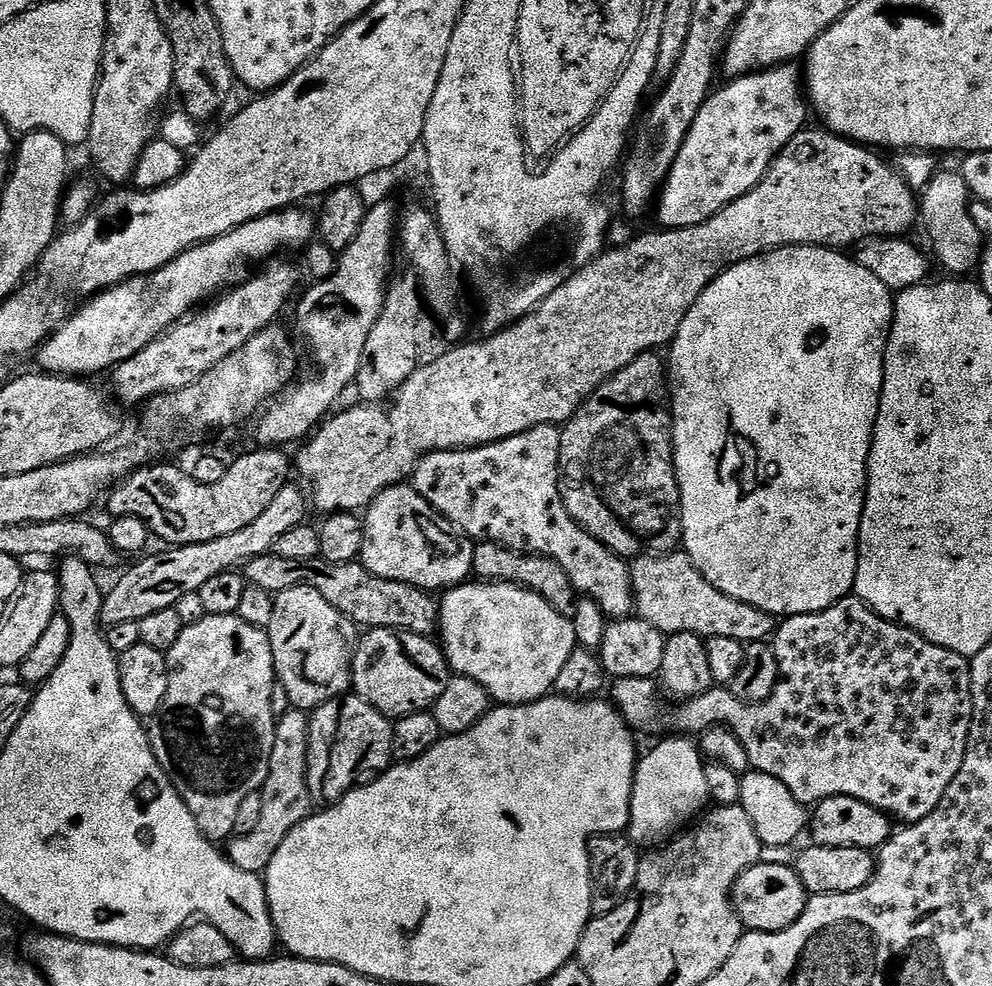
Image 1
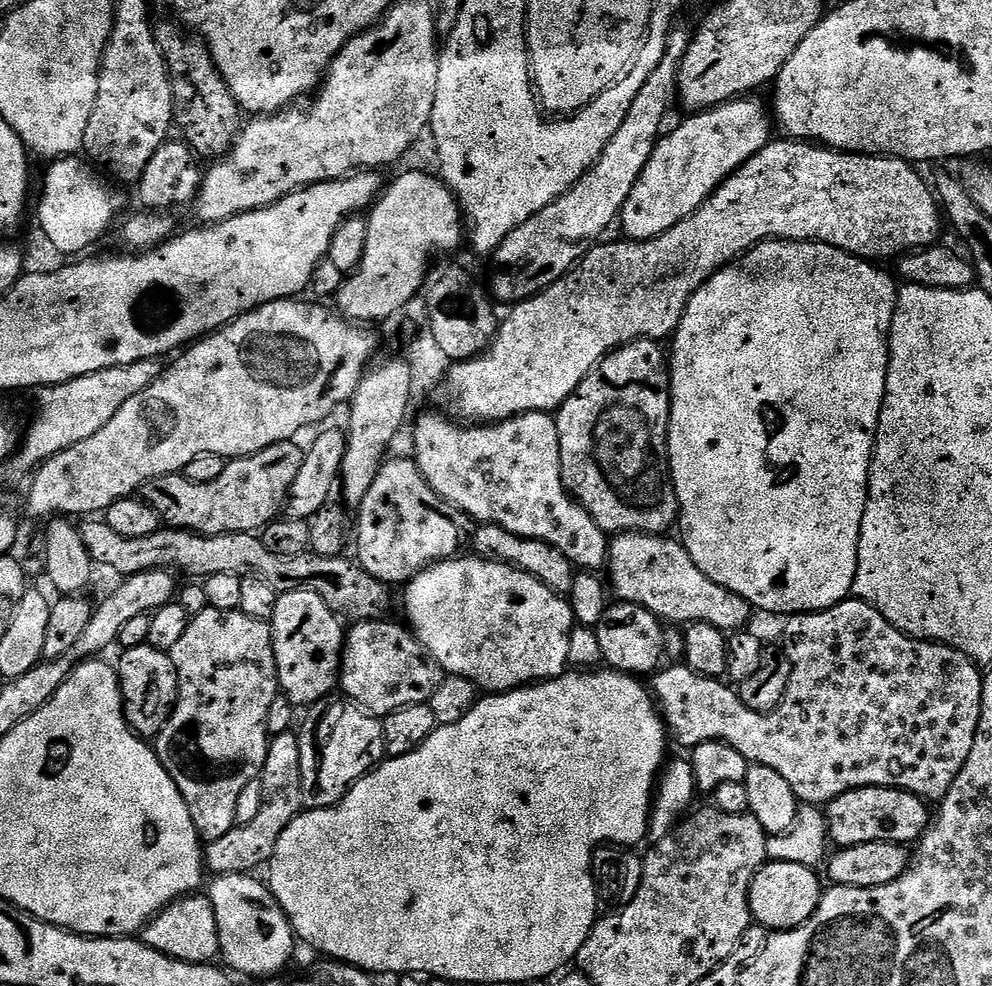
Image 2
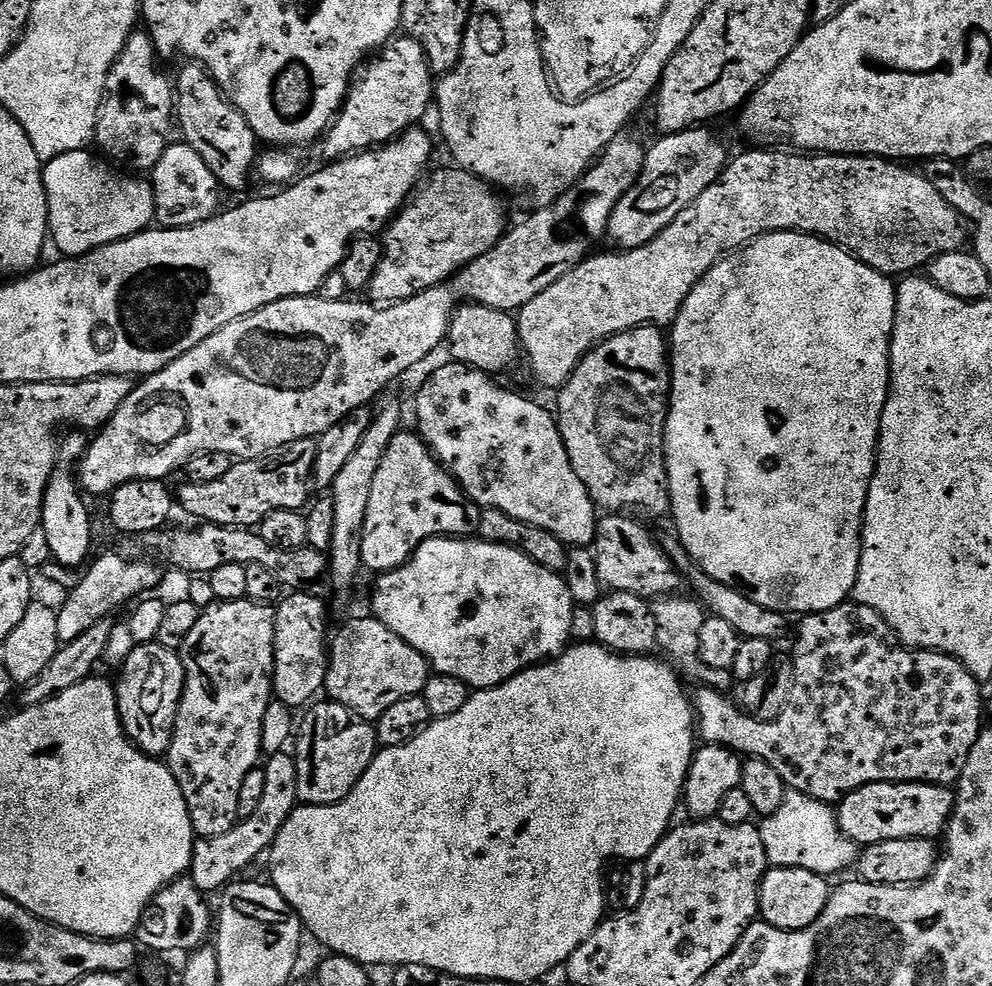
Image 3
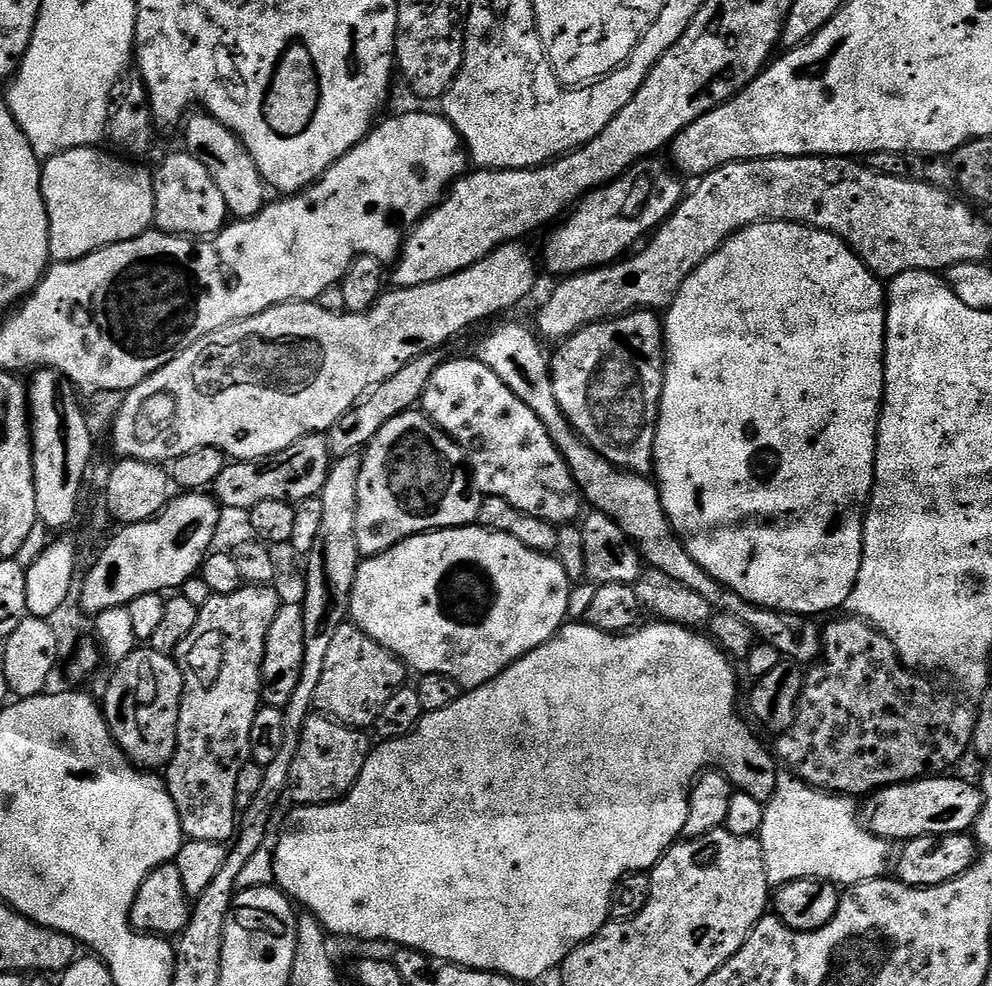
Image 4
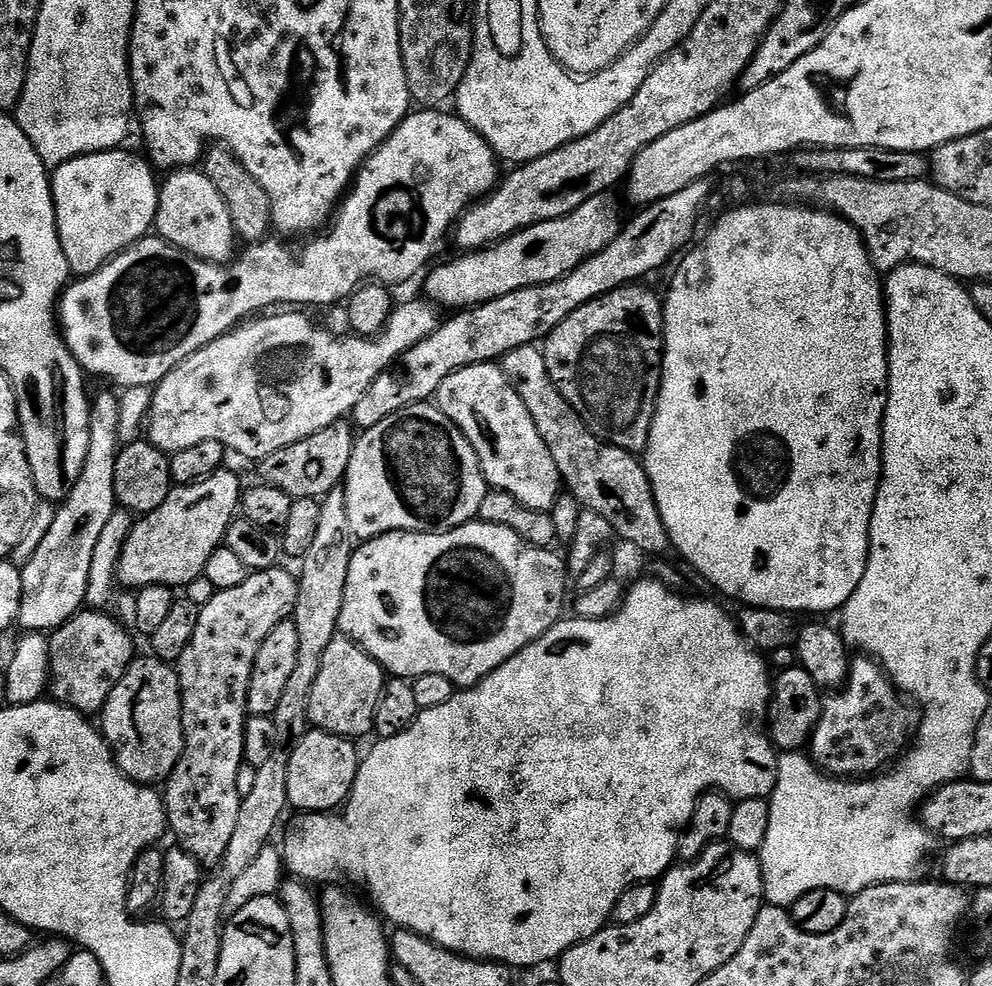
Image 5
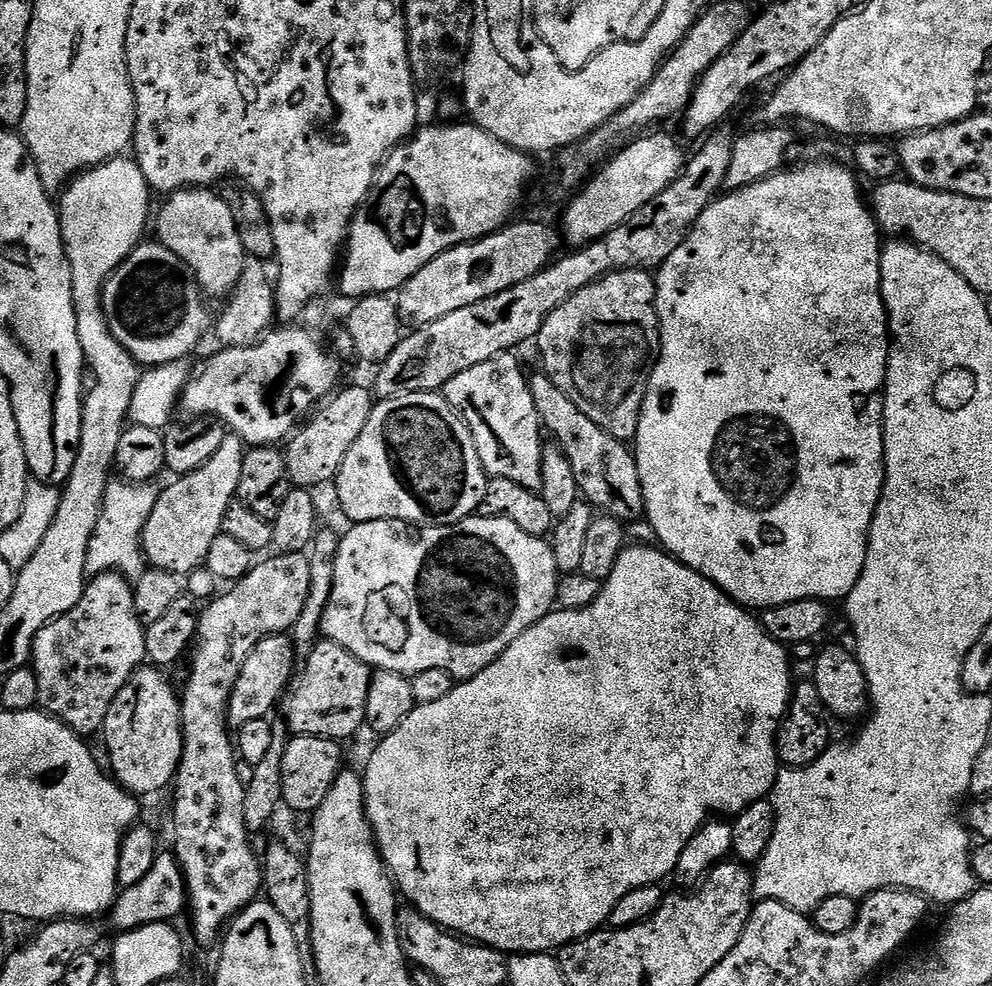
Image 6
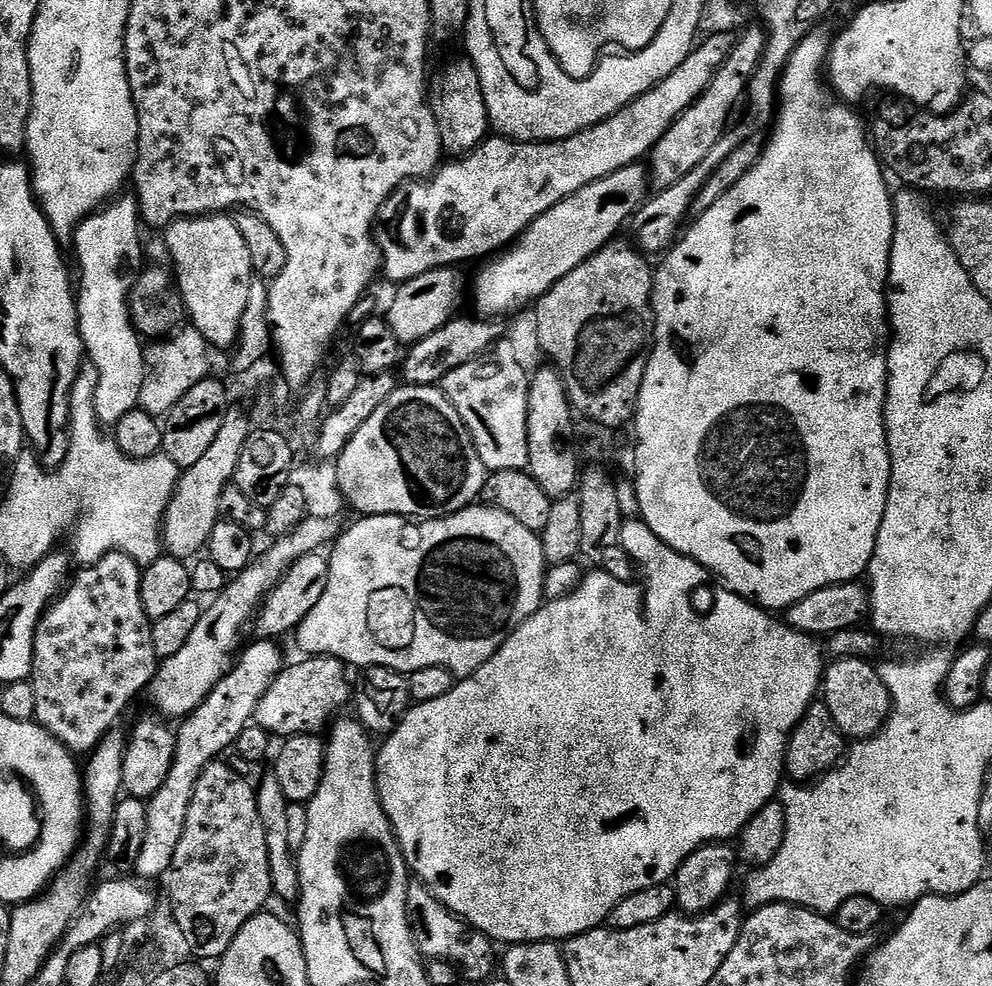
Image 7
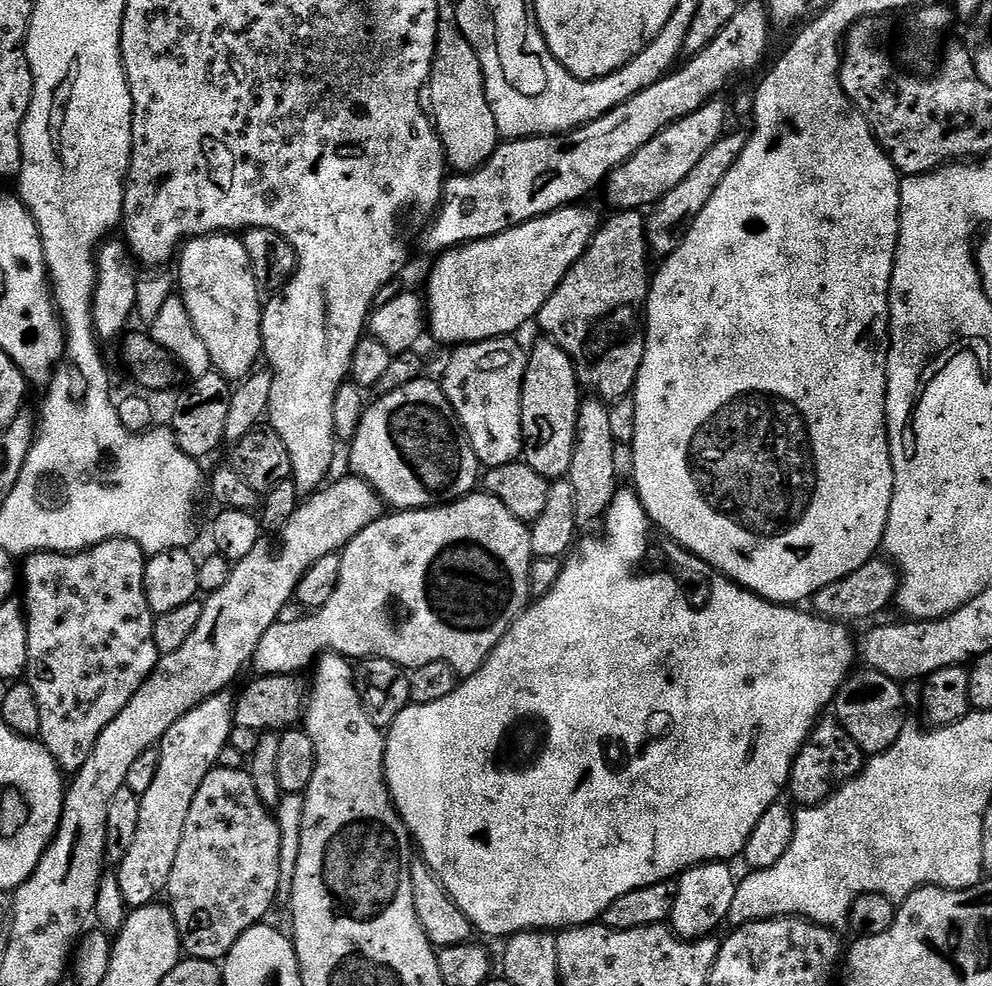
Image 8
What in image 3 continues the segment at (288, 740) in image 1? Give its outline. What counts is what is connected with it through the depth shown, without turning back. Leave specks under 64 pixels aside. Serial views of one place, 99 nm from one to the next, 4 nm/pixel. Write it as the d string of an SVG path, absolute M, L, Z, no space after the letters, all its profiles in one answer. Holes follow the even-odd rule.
M287 751L267 757L262 764L265 772L266 786L263 787L262 798L255 807L254 814L241 819L226 834L206 836L197 839L192 845L192 866L190 879L198 890L205 894L219 893L225 886L233 883L243 868L248 868L260 855L267 853L278 838L282 826L290 818L290 814L298 807L298 770L295 755Z

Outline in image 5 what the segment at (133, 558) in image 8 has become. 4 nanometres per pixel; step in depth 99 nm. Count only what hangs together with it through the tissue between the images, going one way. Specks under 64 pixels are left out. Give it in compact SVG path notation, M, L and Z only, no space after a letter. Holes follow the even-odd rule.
M81 610L48 636L48 674L50 696L57 704L65 704L85 714L99 714L115 684L126 674L134 659L129 629L120 621L99 610Z

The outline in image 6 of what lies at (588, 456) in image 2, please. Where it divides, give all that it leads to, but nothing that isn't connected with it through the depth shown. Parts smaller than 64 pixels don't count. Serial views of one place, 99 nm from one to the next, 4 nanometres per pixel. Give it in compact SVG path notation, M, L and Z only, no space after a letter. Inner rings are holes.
M629 268L627 272L617 272L602 280L597 280L589 288L583 288L578 295L568 299L558 311L550 313L542 330L536 336L534 344L535 347L540 347L540 360L544 363L543 371L552 379L554 386L558 390L562 390L562 394L566 394L566 398L570 398L570 402L574 402L574 406L578 406L578 410L582 410L582 414L586 414L586 418L590 418L590 422L602 426L602 430L606 430L606 434L610 434L614 438L625 442L635 441L644 405L644 395L648 393L648 379L652 376L652 368L656 365L660 350L660 319L656 313L656 282L651 271Z

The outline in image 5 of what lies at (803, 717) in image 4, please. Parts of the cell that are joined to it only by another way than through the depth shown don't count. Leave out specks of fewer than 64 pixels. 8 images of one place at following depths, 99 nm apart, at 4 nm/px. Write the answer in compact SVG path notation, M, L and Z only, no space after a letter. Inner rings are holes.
M857 655L851 661L847 680L829 696L832 697L824 700L820 721L812 731L810 759L830 776L871 778L883 773L904 755L920 731L919 707L896 691L884 669L870 656Z

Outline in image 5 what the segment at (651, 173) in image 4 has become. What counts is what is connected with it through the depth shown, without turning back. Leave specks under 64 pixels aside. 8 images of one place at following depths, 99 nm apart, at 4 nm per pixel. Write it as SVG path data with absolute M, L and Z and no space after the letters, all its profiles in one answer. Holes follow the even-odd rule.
M607 195L595 196L582 202L578 210L562 218L538 222L514 233L513 236L507 236L497 244L491 244L489 248L456 254L460 256L446 261L445 264L437 263L423 277L423 295L441 309L444 307L452 308L448 310L467 310L477 304L502 298L514 290L560 280L570 274L570 270L586 262L586 258L610 246L610 242L614 242L614 238L619 234L622 227L620 212L616 209L615 202L608 199L612 198Z

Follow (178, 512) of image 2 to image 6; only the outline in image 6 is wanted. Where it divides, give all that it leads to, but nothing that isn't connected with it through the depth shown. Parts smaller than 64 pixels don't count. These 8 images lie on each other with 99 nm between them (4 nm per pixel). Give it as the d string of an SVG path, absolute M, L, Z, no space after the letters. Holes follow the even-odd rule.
M360 384L354 385L353 388L344 390L342 388L337 391L287 441L289 444L284 452L284 457L288 467L288 476L295 487L317 490L316 488L322 487L323 484L331 485L335 481L342 462L346 462L346 454L350 454L350 446L354 446L354 442L358 442L358 434L362 434L362 430L366 430L366 422L370 422L374 396L369 389L368 392Z

